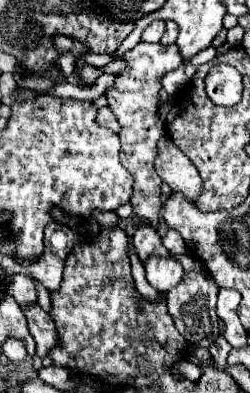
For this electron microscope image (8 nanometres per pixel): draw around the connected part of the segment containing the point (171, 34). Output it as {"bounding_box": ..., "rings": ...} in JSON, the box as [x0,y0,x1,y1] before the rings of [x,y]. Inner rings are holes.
{"bounding_box":[160,22,178,46],"rings":[[[166,22],[166,32],[160,40],[162,46],[170,46],[170,44],[176,44],[176,38],[178,38],[178,30],[176,30],[176,22]]]}

